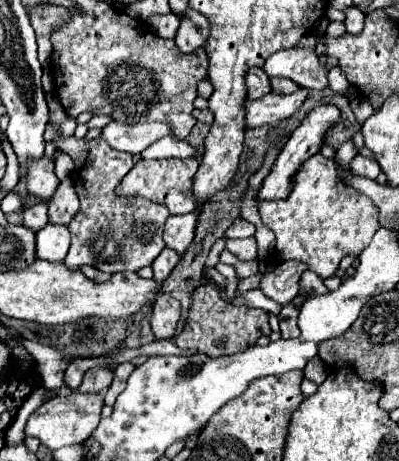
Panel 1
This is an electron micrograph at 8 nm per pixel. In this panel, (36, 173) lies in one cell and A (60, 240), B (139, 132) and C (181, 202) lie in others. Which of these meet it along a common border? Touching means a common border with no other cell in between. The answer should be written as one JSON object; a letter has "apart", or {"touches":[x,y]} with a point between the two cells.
{"A":"apart","B":"apart","C":"apart"}

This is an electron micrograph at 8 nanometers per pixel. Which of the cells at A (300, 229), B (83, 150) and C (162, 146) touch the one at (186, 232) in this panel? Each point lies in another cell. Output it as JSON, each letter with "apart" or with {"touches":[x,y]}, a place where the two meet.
{"A":"apart","B":{"touches":[162,230]},"C":"apart"}

